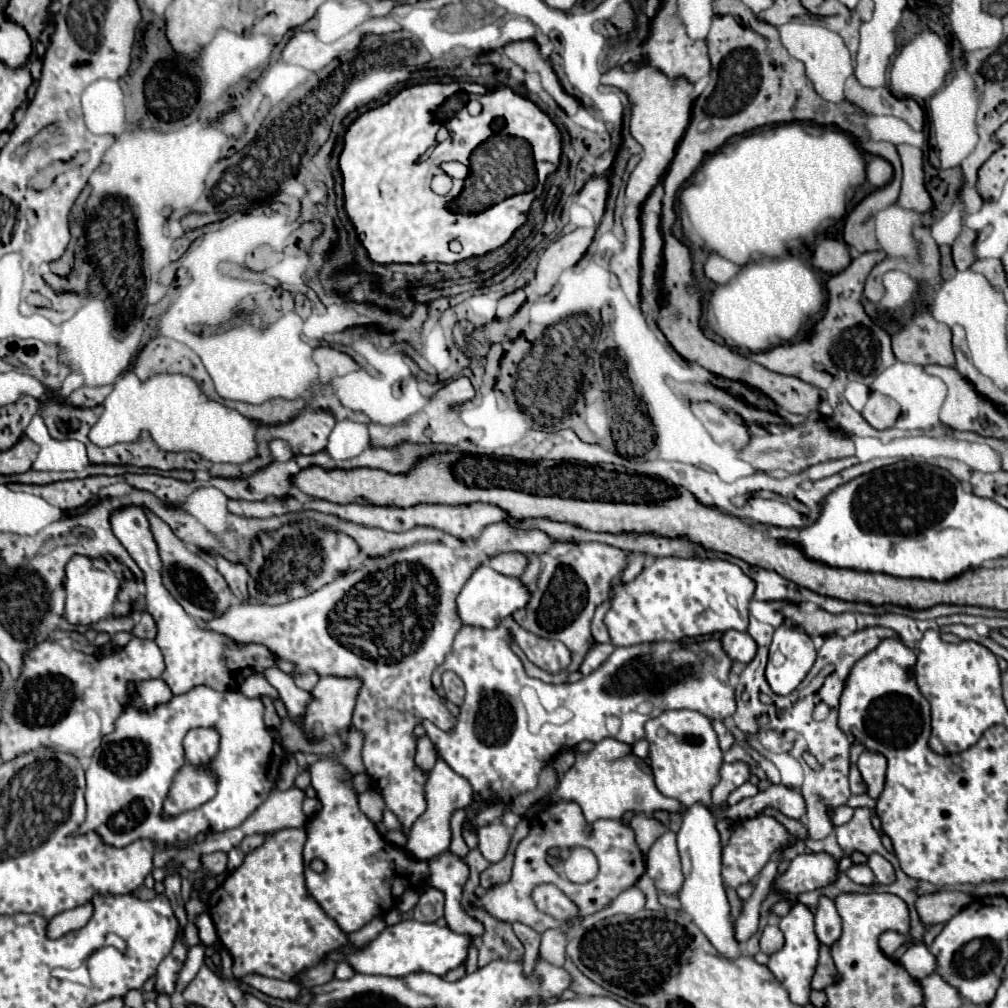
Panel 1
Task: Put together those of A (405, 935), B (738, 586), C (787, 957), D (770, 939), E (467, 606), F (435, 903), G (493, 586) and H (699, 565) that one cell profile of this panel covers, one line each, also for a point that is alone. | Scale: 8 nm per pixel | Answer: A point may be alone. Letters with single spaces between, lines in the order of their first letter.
A
B H
C
D
E G
F

